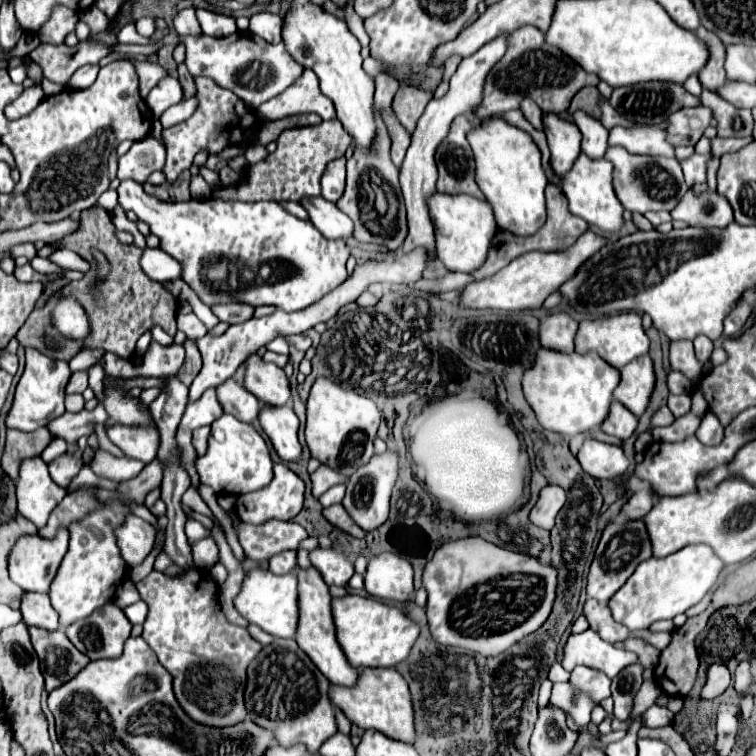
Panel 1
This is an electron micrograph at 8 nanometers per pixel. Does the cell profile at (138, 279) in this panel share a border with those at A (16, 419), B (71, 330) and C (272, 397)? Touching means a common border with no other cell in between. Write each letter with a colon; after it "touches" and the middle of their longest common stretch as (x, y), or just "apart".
A: touches (46, 354)
B: touches (85, 312)
C: apart

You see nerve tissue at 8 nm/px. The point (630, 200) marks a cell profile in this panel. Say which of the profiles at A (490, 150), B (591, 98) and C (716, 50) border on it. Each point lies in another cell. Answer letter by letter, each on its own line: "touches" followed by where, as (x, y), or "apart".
A: apart
B: apart
C: apart

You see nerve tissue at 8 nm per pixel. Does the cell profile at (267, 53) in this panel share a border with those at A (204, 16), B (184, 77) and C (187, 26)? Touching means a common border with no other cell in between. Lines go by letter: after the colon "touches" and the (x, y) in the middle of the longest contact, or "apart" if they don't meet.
A: touches (219, 37)
B: touches (187, 69)
C: touches (190, 35)

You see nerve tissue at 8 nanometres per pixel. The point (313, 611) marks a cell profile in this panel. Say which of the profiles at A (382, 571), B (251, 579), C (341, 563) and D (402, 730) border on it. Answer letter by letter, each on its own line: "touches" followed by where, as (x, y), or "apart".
A: apart
B: touches (298, 602)
C: touches (321, 575)
D: touches (351, 685)

